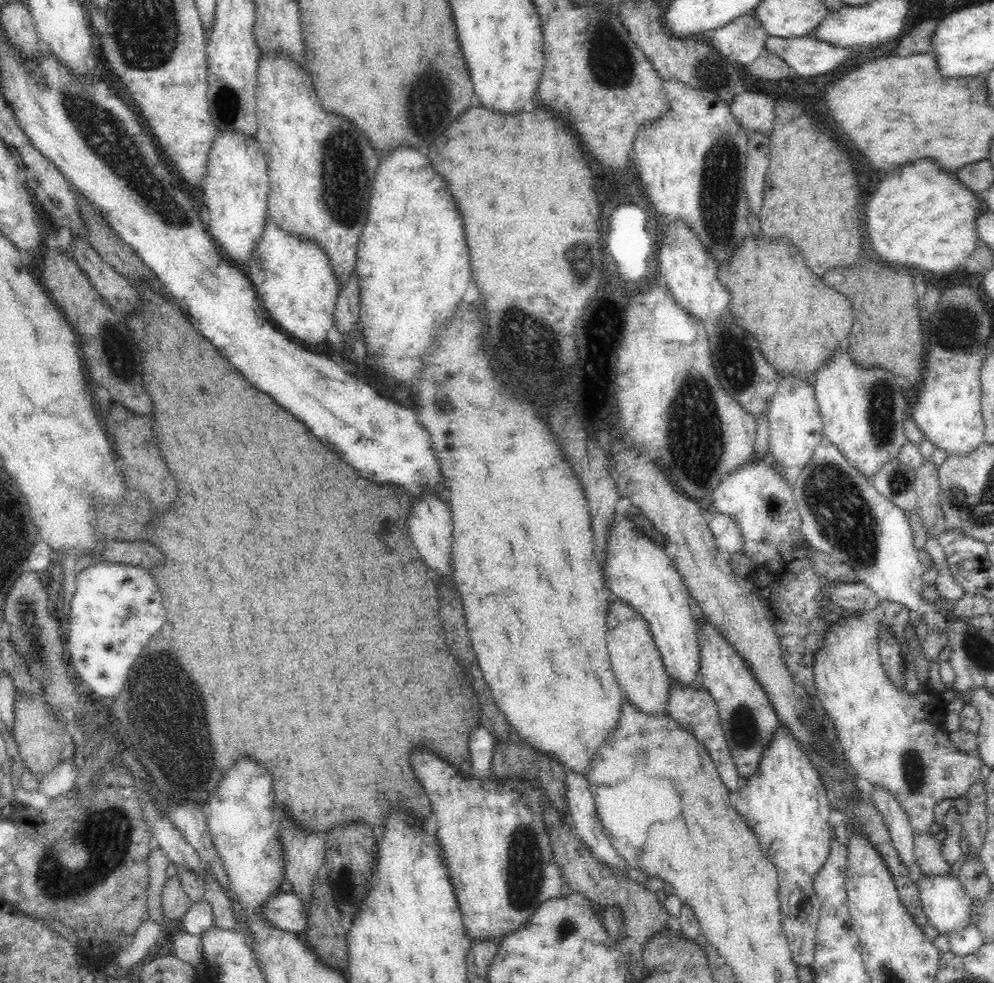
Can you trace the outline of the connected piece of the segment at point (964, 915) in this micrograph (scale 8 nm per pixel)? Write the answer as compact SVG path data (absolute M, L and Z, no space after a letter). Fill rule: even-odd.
M950 873L934 875L933 877L922 874L922 878L917 882L917 887L927 923L938 930L938 935L945 936L946 933L965 929L971 924L973 902L964 892L964 887L962 887L958 878Z

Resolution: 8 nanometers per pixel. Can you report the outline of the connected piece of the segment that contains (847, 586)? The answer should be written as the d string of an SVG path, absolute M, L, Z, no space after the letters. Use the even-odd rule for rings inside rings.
M838 583L832 587L824 588L833 602L843 606L846 610L853 610L857 614L866 614L874 610L881 602L864 583Z

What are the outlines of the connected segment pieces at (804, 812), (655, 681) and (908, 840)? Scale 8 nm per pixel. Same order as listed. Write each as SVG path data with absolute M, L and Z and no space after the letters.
M779 726L778 732L771 740L760 762L760 770L752 775L745 785L736 794L734 807L742 821L748 824L759 840L760 846L767 855L768 860L774 864L778 871L780 911L783 918L783 927L788 937L791 956L800 966L809 966L814 962L816 941L815 934L819 923L821 903L815 893L815 876L821 872L827 863L831 849L831 840L834 838L833 826L828 821L831 804L820 780L817 769L812 765L809 757L798 745L792 733Z
M615 599L607 608L607 612L607 648L612 668L616 672L616 680L622 692L626 694L626 700L646 715L666 715L673 684L666 675L660 652L656 649L648 624L630 605Z
M873 786L869 795L876 810L880 811L884 817L892 839L892 847L896 849L900 863L906 865L906 869L910 870L915 862L914 839L912 827L908 825L908 817L904 813L904 808L896 801L896 797L892 797L892 793L888 793L888 790L882 787Z

